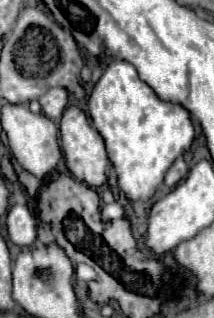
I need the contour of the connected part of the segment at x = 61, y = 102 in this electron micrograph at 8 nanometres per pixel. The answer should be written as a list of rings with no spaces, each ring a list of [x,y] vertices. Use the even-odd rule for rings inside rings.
[[[52,87],[40,97],[40,105],[44,115],[50,119],[60,119],[68,103],[68,89],[66,87]]]

